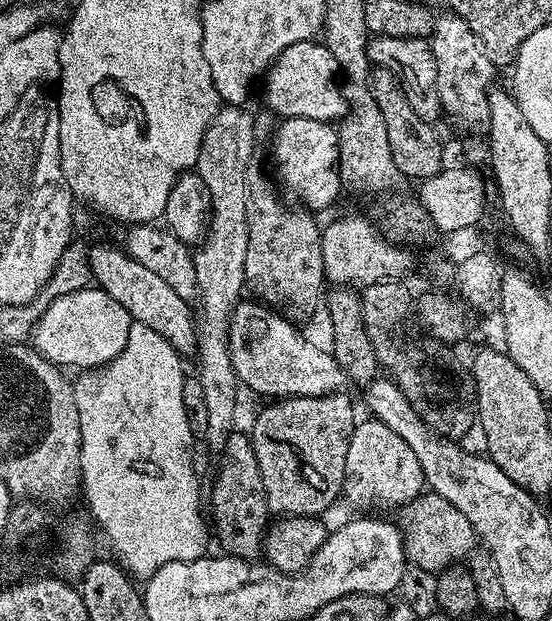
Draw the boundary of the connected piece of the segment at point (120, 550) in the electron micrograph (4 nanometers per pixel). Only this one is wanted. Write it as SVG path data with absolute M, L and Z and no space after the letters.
M133 322L129 328L129 339L123 348L123 352L112 362L108 363L100 371L101 374L94 380L92 373L85 372L81 379L73 382L73 395L75 396L75 408L79 412L79 432L81 433L81 485L83 487L83 498L89 501L88 513L92 521L99 527L103 533L109 537L109 542L113 545L116 561L134 579L145 580L154 570L158 570L163 564L168 562L190 562L196 558L202 557L205 550L205 526L207 530L207 518L201 515L201 506L203 510L203 490L197 483L197 470L193 467L193 445L195 439L191 434L190 425L187 424L187 412L183 406L183 384L187 377L187 371L181 367L183 362L182 355L177 353L177 349L167 341L159 332L147 328L143 324Z

